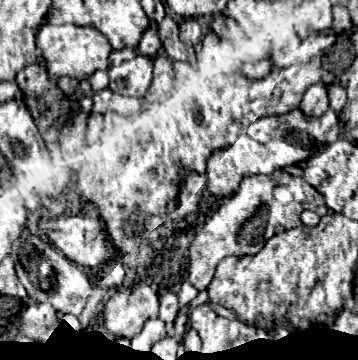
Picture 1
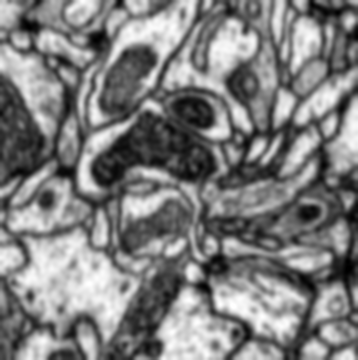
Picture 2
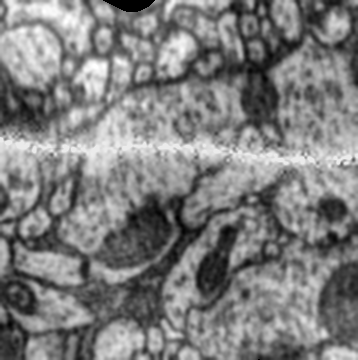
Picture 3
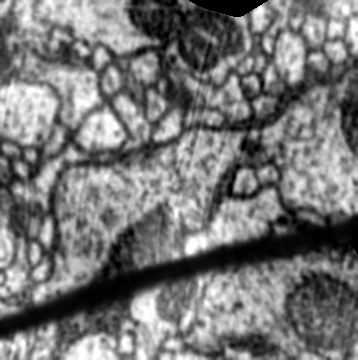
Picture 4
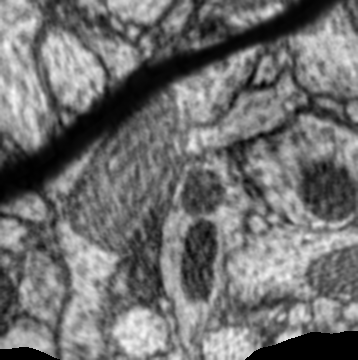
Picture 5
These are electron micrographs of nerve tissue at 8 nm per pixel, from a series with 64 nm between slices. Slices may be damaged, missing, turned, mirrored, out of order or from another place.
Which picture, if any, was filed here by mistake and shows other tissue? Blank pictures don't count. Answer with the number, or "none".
2

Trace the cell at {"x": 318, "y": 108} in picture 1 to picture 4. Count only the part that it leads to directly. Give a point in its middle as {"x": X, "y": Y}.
{"x": 244, "y": 183}

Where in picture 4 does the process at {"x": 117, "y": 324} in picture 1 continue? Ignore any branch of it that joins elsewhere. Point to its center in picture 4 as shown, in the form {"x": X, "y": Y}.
{"x": 90, "y": 359}

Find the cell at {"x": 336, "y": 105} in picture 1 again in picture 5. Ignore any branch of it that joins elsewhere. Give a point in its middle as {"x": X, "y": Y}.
{"x": 284, "y": 57}

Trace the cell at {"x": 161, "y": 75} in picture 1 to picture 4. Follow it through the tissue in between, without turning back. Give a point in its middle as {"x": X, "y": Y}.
{"x": 139, "y": 129}

